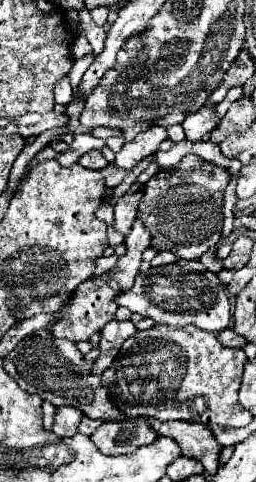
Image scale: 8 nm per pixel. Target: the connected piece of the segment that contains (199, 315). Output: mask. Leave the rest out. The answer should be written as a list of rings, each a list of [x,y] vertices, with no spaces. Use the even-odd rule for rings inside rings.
[[[176,261],[162,267],[150,267],[148,273],[138,273],[132,289],[118,295],[118,305],[174,329],[194,325],[218,333],[230,323],[230,301],[226,289],[220,277],[204,269],[200,261]]]

